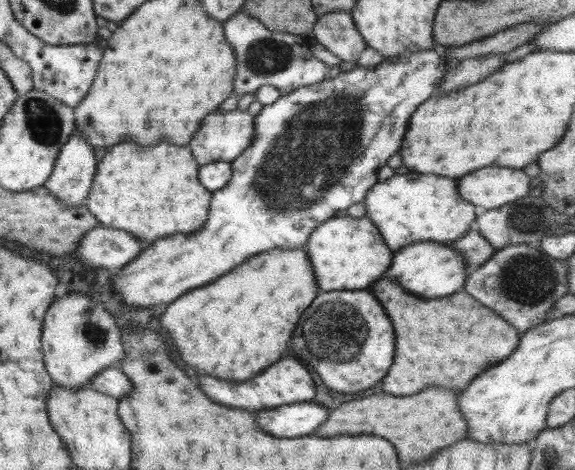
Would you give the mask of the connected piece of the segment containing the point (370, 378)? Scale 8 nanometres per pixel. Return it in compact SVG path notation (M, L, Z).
M365 288L328 291L318 295L302 313L302 319L298 321L298 329L294 333L296 335L290 341L294 357L302 359L301 362L306 363L305 366L310 367L310 371L318 371L324 385L340 393L370 392L370 387L386 375L394 359L392 321L388 319L380 301Z

